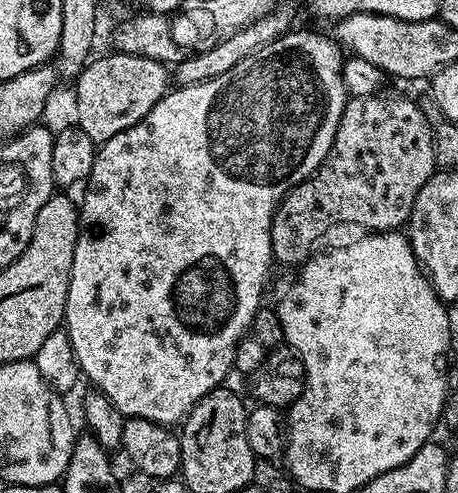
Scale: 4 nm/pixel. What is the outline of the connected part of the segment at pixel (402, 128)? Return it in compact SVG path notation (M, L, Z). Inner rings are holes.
M376 93L374 95L361 95L348 98L347 107L343 111L341 121L337 125L337 133L333 137L333 145L329 149L325 161L308 179L301 181L295 187L291 188L291 190L287 192L287 196L280 201L279 207L275 210L275 216L271 218L271 254L276 264L295 263L294 265L302 265L306 263L316 250L315 242L317 242L330 227L335 227L338 223L360 223L361 226L367 227L363 229L370 229L372 232L377 232L393 231L402 228L402 223L404 226L404 224L410 220L411 210L417 201L417 193L421 193L421 185L425 185L425 181L429 181L429 177L434 175L437 170L434 137L431 133L430 125L426 123L426 119L422 116L421 109L418 108L414 98L406 99L403 95L383 94L384 93Z

